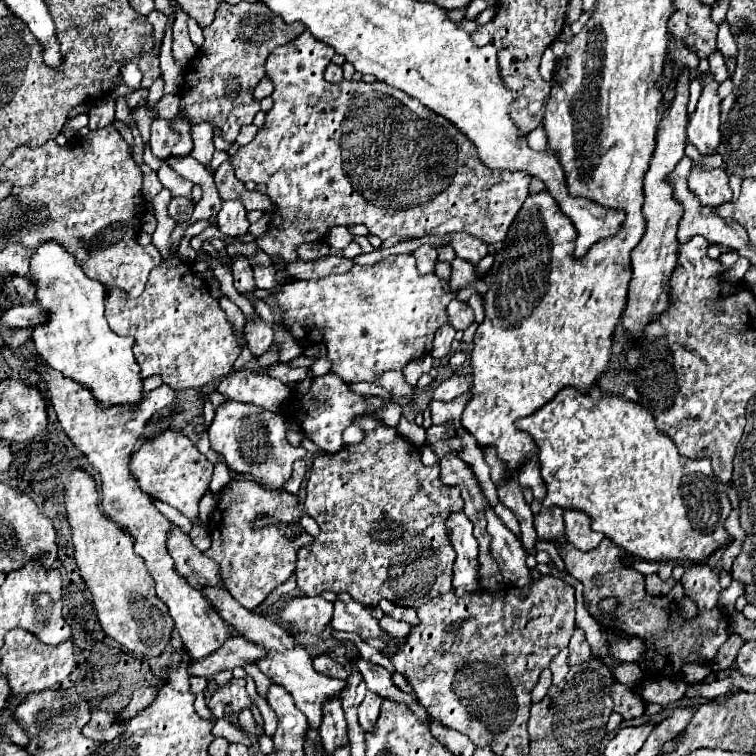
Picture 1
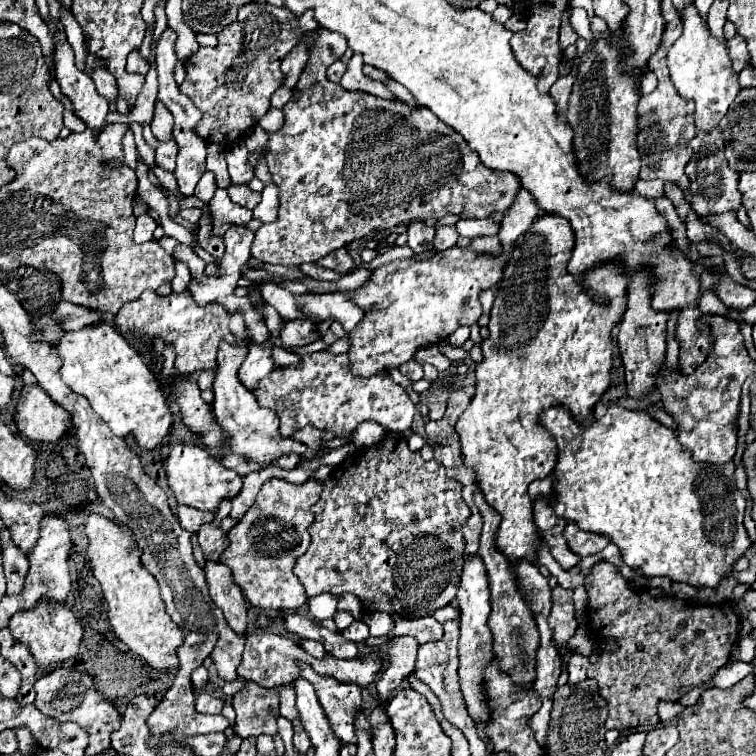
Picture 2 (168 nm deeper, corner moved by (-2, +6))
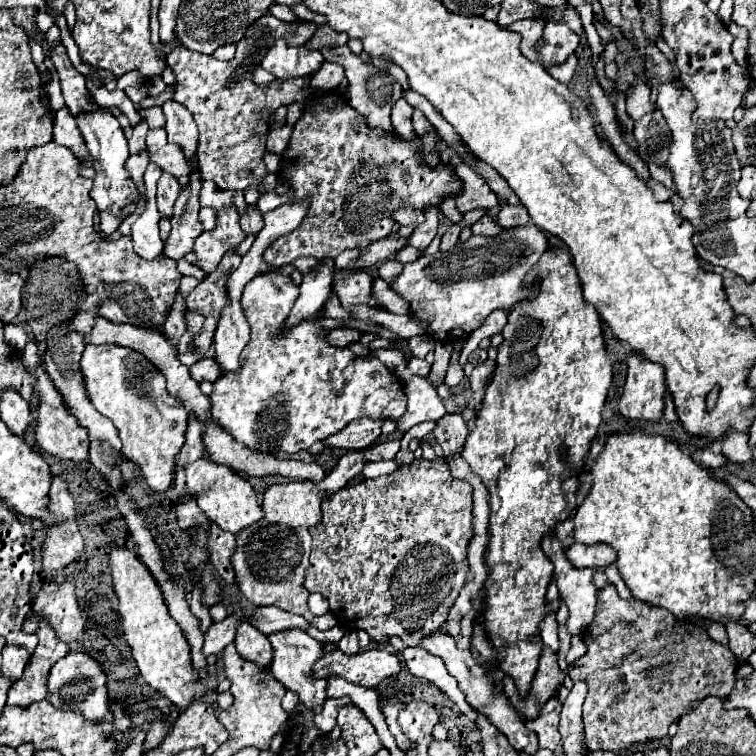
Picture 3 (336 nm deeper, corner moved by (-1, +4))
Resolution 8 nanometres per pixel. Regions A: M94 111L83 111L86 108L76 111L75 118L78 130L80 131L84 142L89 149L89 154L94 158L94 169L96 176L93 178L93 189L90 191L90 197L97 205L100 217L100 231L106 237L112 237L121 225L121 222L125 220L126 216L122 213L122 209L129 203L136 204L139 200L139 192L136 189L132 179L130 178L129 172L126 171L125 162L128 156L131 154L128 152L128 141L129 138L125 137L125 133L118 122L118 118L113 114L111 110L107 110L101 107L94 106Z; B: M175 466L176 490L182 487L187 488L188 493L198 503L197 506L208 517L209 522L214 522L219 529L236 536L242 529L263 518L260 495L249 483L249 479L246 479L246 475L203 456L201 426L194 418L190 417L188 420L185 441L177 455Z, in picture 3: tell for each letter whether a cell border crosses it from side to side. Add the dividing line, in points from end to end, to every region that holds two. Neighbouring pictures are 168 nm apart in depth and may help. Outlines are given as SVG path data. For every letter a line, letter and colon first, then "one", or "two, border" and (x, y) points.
A: one
B: two, border (202, 456), (188, 462), (183, 467), (184, 486)

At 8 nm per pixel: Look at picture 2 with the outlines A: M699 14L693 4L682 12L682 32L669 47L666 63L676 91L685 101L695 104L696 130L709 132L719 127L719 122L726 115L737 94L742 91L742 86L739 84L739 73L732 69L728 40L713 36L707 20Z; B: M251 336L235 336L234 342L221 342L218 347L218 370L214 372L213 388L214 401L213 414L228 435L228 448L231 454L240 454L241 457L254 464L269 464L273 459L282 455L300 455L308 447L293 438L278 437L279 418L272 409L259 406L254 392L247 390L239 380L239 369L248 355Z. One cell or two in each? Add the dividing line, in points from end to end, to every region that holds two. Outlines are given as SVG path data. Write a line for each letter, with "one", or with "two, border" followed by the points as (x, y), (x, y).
A: one
B: one

